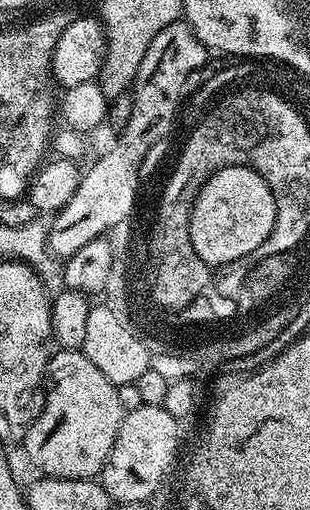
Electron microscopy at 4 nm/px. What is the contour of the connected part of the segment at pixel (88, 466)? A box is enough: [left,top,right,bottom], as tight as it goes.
[23,350,125,479]

